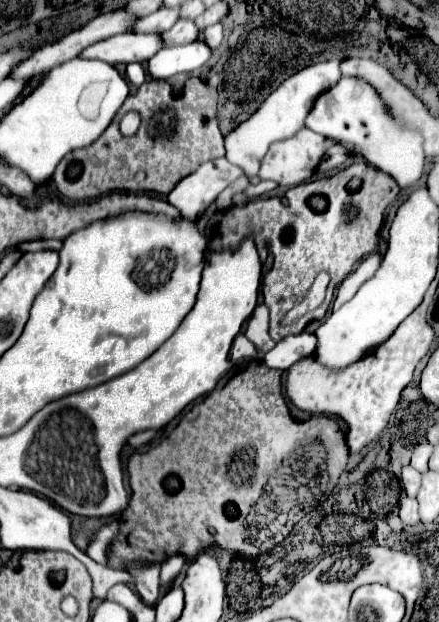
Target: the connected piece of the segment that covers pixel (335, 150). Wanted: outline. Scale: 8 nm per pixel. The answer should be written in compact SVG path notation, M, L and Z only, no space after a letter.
M331 145L321 159L321 163L317 167L317 173L329 173L333 169L339 169L345 163L347 157L349 157L349 151L343 145Z

